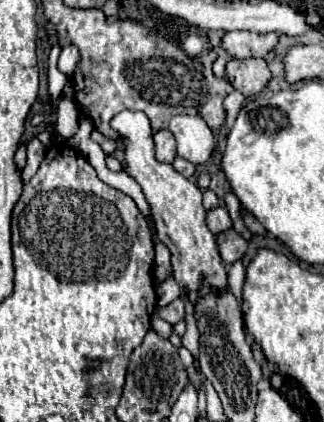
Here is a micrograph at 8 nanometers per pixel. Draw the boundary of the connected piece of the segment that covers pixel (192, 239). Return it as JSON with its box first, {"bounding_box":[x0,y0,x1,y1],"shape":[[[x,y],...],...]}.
{"bounding_box":[110,110,226,302],"shape":[[[122,110],[112,120],[110,126],[124,140],[124,172],[128,172],[142,188],[146,202],[150,204],[154,224],[158,230],[158,240],[164,242],[172,252],[172,270],[180,288],[188,288],[192,302],[198,298],[202,282],[208,282],[212,288],[226,288],[226,270],[224,262],[216,248],[216,236],[206,226],[206,210],[202,206],[200,188],[174,170],[172,164],[158,162],[154,156],[154,134],[150,120],[140,110]]]}

